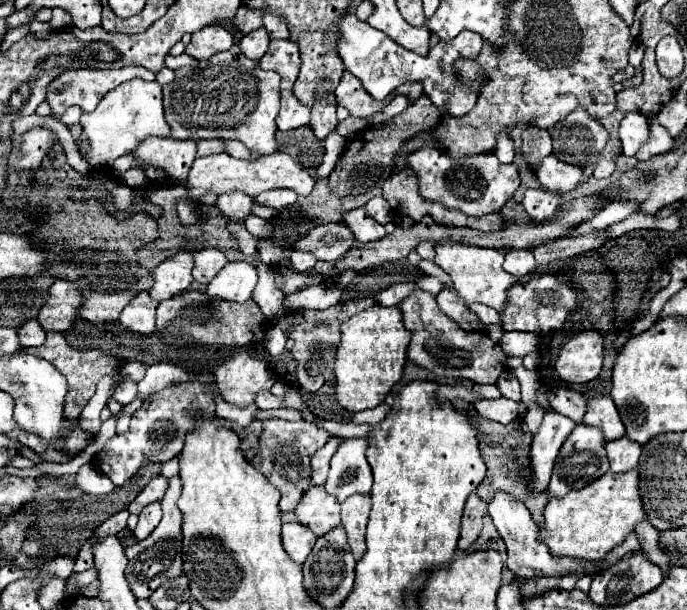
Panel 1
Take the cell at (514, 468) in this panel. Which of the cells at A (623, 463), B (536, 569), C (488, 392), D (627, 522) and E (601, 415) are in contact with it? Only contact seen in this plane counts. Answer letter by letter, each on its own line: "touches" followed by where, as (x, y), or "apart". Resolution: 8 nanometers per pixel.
A: apart
B: touches (516, 499)
C: apart
D: touches (543, 511)
E: apart

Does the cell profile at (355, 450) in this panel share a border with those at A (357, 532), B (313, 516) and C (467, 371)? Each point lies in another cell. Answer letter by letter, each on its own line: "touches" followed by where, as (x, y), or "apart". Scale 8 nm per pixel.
A: touches (353, 495)
B: touches (330, 494)
C: apart

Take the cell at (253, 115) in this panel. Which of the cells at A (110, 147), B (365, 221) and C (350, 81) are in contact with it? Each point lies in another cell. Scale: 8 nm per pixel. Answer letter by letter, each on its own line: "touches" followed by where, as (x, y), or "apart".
A: touches (163, 112)
B: apart
C: apart

